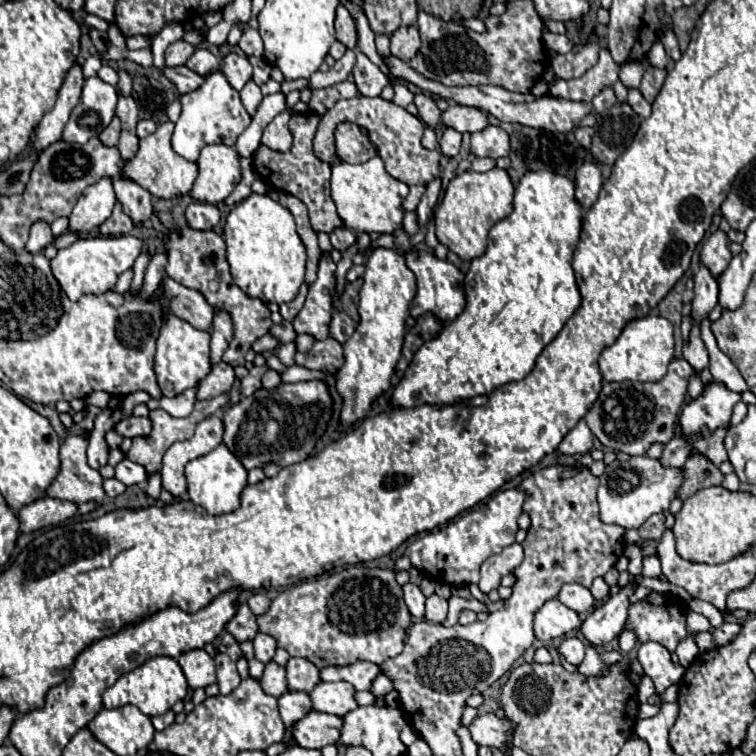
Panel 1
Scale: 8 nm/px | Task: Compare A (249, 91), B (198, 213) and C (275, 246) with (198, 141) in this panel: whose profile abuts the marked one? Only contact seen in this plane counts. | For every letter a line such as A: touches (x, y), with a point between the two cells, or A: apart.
A: touches (244, 105)
B: apart
C: apart

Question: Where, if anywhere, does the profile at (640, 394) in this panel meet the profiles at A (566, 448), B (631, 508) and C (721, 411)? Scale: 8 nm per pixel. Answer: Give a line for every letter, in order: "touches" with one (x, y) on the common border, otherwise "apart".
A: touches (588, 427)
B: touches (637, 455)
C: touches (679, 414)

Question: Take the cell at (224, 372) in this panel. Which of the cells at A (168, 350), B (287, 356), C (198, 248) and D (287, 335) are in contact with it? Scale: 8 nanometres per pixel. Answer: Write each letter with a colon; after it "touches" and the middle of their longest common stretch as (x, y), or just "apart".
A: touches (205, 376)
B: apart
C: touches (227, 363)
D: apart

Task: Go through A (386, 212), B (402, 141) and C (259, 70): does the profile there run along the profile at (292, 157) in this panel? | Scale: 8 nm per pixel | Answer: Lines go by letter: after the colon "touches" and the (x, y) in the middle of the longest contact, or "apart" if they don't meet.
A: touches (332, 199)
B: touches (313, 146)
C: apart

